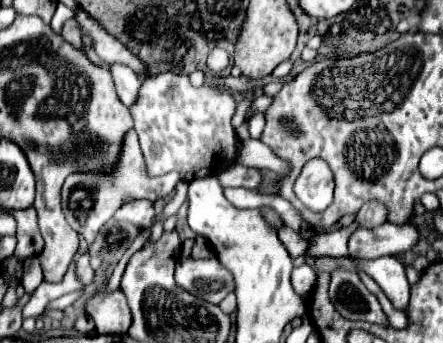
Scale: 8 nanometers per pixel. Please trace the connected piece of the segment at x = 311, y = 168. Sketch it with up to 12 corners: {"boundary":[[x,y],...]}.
{"boundary":[[310,159],[294,185],[312,211],[332,203],[334,177],[322,159]]}

